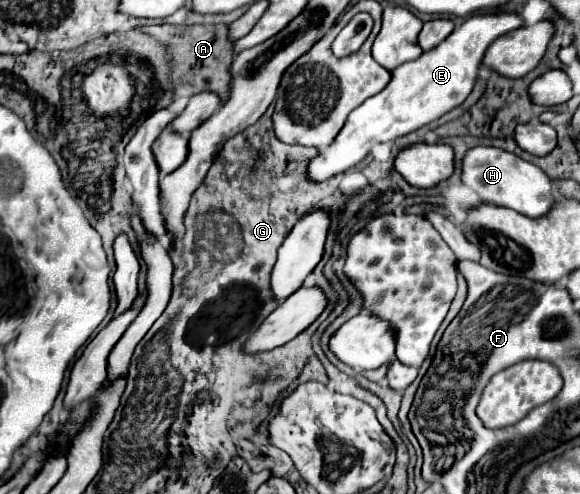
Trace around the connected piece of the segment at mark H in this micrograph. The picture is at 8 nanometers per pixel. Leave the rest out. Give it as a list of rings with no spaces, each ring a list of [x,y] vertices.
[[[475,147],[463,159],[463,183],[477,191],[485,201],[515,209],[527,217],[543,217],[559,201],[553,195],[551,179],[529,161],[495,147]]]

